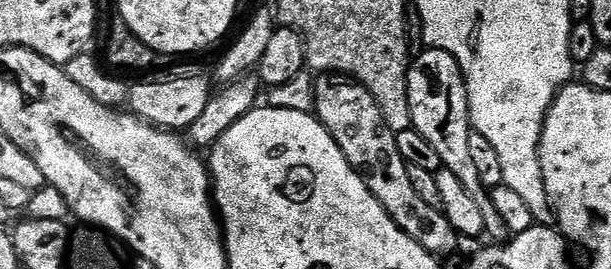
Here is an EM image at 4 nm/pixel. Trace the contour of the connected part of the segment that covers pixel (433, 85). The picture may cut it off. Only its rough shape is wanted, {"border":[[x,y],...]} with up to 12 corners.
{"border":[[425,48],[408,66],[412,128],[482,211],[506,223],[470,156],[468,88],[454,55]]}

